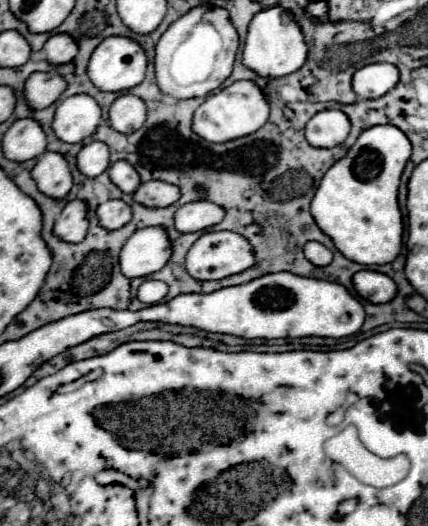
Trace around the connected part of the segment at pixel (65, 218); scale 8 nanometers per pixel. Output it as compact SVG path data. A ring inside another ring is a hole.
M69 200L55 222L55 234L65 242L81 242L89 228L87 200Z

